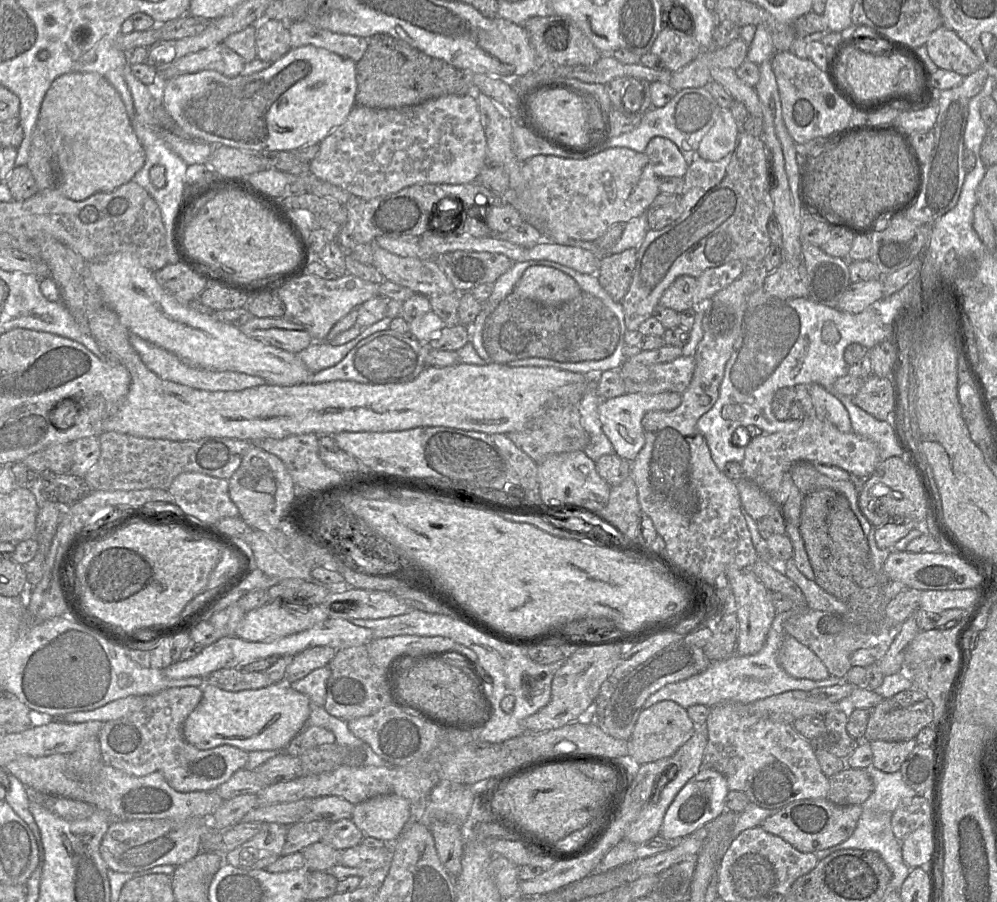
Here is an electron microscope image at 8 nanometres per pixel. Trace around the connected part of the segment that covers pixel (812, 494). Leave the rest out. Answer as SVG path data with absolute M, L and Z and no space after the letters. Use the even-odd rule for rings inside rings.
M800 462L800 463L795 464L790 470L790 478L792 480L791 493L789 494L789 496L787 497L787 499L785 500L783 505L779 508L782 510L782 513L783 513L784 519L785 519L785 524L786 524L785 534L789 537L789 539L791 540L792 546L793 546L793 554L794 555L792 558L794 560L794 563L795 563L795 566L797 567L797 569L806 578L816 582L816 584L818 584L827 593L833 595L834 597L836 597L840 601L842 601L847 606L847 611L846 611L845 615L841 615L841 616L843 616L849 623L857 626L860 630L864 631L867 636L872 636L871 638L879 638L881 636L881 634L887 634L889 631L889 628L897 628L897 627L889 627L889 624L887 624L887 618L885 615L886 606L887 606L889 600L887 600L887 598L884 595L884 586L886 584L887 576L883 573L883 564L888 556L889 550L884 550L884 549L881 549L877 546L875 538L874 538L874 531L875 531L875 528L877 528L877 527L874 527L873 525L871 525L871 523L867 520L867 518L863 515L863 513L859 509L859 506L858 506L859 492L856 490L853 483L850 480L834 480L834 479L830 478L829 476L821 473L818 470L817 464L813 464L813 463L809 463L809 462Z

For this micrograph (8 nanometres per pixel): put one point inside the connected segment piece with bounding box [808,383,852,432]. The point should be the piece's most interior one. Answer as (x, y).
(827, 407)

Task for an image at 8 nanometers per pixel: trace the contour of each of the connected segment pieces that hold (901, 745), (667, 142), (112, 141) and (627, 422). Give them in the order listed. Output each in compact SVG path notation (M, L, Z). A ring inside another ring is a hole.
M914 739L897 742L872 741L872 765L885 773L897 772L916 745Z
M660 136L652 138L644 153L659 177L683 177L689 167L677 145L668 138Z
M68 73L57 77L47 90L38 124L45 128L58 174L57 189L73 201L82 201L98 192L112 191L128 183L143 167L145 151L139 142L125 105L117 90L100 74Z
M662 392L657 394L629 394L602 399L598 404L598 415L601 428L611 442L614 452L621 458L633 462L645 445L645 434L642 419L648 412L672 411L682 402L682 396L676 392Z

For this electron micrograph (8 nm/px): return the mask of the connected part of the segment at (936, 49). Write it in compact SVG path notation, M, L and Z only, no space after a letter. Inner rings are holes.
M945 26L933 31L925 44L929 57L940 68L968 76L981 67L981 60L973 50L953 30Z

